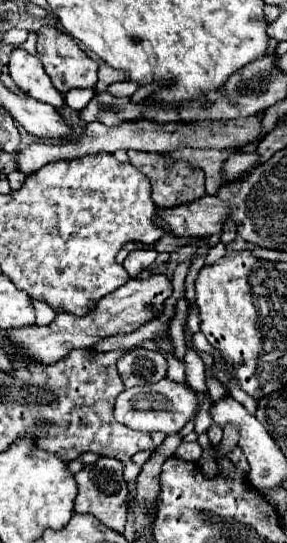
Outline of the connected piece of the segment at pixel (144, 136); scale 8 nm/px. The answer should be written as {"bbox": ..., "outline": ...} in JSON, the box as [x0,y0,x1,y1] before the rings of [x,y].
{"bbox":[19,117,261,175],"outline":[[[245,117],[235,121],[199,121],[199,123],[171,123],[171,125],[157,125],[151,121],[123,121],[123,125],[99,125],[89,123],[85,129],[85,135],[73,143],[61,143],[61,145],[47,145],[47,143],[33,143],[19,151],[19,171],[25,175],[35,173],[43,165],[59,159],[77,159],[87,153],[115,153],[119,149],[137,149],[137,151],[149,151],[149,153],[161,153],[161,151],[175,151],[181,147],[195,147],[195,149],[219,149],[219,151],[231,151],[231,149],[243,149],[249,143],[261,141],[261,117]]]}

